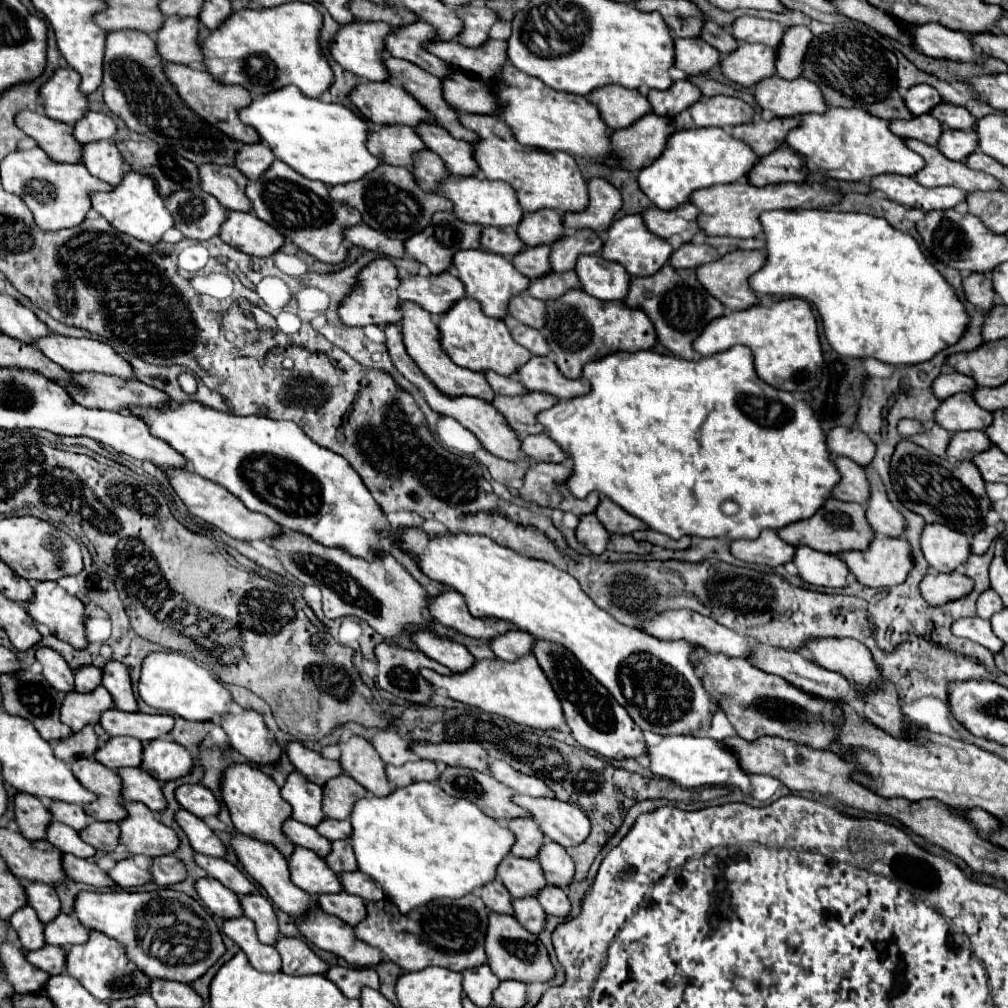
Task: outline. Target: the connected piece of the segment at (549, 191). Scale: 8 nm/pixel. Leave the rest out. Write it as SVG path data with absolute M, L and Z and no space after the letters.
M461 114L461 122L477 132L481 136L479 142L475 142L475 160L481 168L481 172L485 174L485 178L489 180L505 180L511 186L515 186L517 194L519 194L519 202L525 208L525 212L537 212L543 208L551 208L551 210L561 210L561 212L583 212L589 206L589 198L587 198L587 182L583 180L577 162L573 156L565 154L565 152L541 152L541 150L527 150L525 146L521 146L515 136L513 130L497 116L483 116L483 114Z

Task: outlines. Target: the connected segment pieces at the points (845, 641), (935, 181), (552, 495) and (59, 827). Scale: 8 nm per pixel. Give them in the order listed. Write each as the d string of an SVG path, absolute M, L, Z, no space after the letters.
M811 638L805 646L815 664L843 674L849 682L871 686L871 682L883 680L871 662L871 652L851 638Z
M905 140L907 146L923 156L925 168L915 174L915 180L927 188L937 188L937 186L957 186L965 192L991 192L991 190L1001 190L1001 184L991 176L983 174L977 170L971 170L963 166L963 162L951 162L945 158L935 146L927 146L921 140Z
M571 462L569 464L531 464L523 478L521 496L537 502L539 506L557 508L563 512L571 512L575 516L585 516L595 512L601 502L599 492L591 492L585 500L577 500L569 488L565 486L567 478L571 476Z
M51 822L49 830L47 830L47 840L57 846L61 852L69 852L75 854L79 858L93 858L97 854L97 850L93 846L89 846L87 842L83 842L79 838L79 834L75 830L71 830L71 826L61 824L61 822Z

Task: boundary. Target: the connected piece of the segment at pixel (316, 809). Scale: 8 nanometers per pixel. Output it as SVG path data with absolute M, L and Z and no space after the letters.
M299 772L289 774L285 786L281 788L281 796L293 806L293 820L315 828L325 818L321 810L323 788L305 780Z

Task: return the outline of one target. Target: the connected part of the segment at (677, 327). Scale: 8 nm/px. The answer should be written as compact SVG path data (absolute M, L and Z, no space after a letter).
M669 264L651 278L633 278L627 306L643 310L657 330L657 340L667 350L685 360L695 360L697 354L693 350L693 340L705 330L711 320L725 314L723 304L719 304L719 300L701 286L695 270L677 270Z

